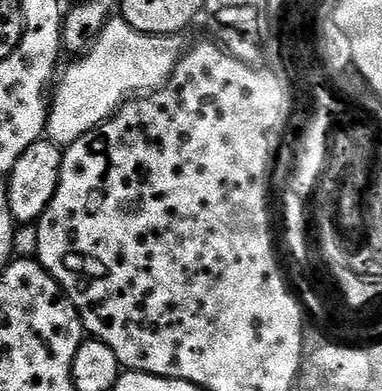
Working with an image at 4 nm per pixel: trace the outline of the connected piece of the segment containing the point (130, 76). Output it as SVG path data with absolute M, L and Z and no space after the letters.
M123 17L109 18L108 24L98 33L91 47L83 56L72 61L72 64L63 71L55 84L56 92L50 95L50 110L48 113L48 126L46 139L49 143L61 149L67 149L78 137L82 137L87 131L92 131L100 126L105 119L116 114L123 103L127 103L133 97L139 97L145 93L151 93L161 87L176 67L182 54L181 40L171 35L143 35L138 29L131 27Z

